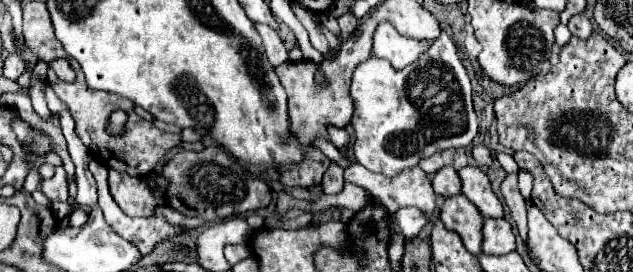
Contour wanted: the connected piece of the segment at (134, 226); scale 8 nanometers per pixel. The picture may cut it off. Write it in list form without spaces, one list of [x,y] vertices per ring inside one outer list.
[[[93,158],[89,162],[89,172],[97,180],[97,192],[99,192],[99,206],[105,214],[105,222],[125,240],[131,240],[137,250],[143,256],[149,256],[151,250],[155,248],[157,240],[171,240],[175,238],[181,228],[171,226],[163,218],[131,218],[127,216],[115,200],[111,200],[109,186],[107,186],[107,166],[99,160]]]

